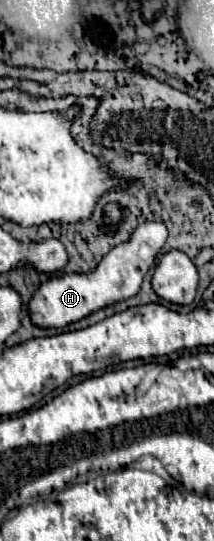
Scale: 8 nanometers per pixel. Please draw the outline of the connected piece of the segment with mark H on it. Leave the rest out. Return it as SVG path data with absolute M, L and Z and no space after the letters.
M145 222L137 226L131 240L115 246L101 264L89 274L65 274L61 278L49 278L41 284L30 300L31 320L41 328L61 328L77 322L91 312L105 308L117 300L131 298L139 292L143 276L153 266L155 256L167 242L167 228L163 222Z

